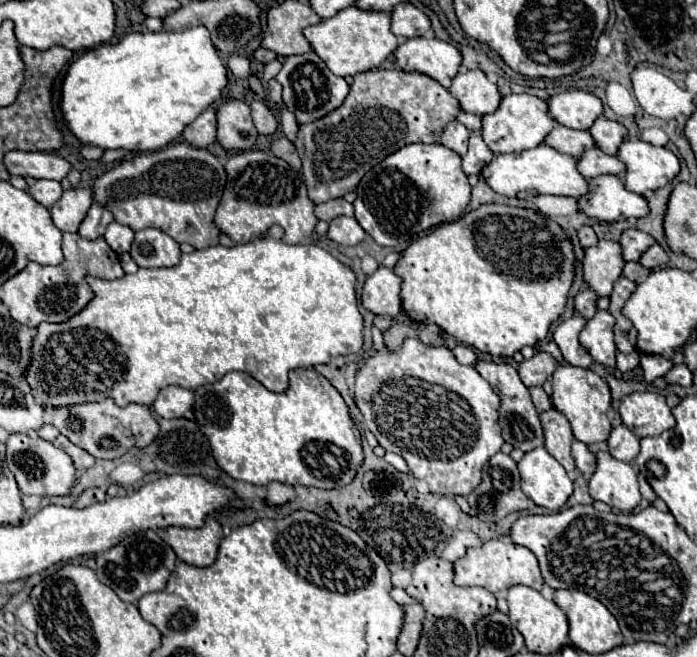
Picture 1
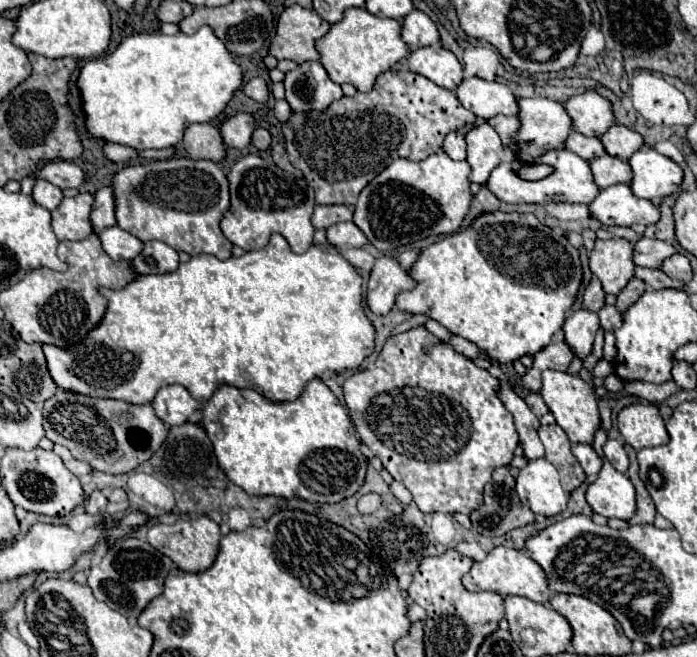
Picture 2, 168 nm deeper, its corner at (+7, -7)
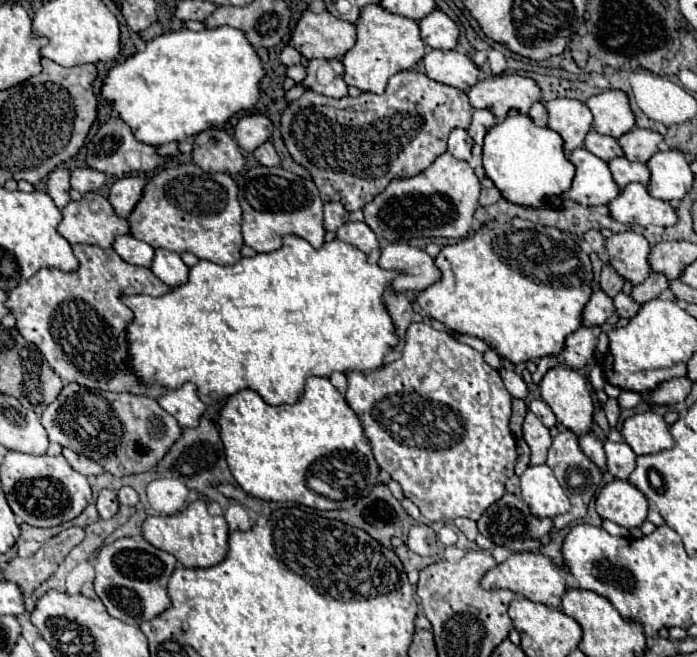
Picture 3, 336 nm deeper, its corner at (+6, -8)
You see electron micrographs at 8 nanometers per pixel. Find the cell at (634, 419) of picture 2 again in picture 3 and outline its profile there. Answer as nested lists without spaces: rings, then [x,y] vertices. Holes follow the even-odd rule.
[[[651,411],[625,419],[621,435],[637,455],[657,453],[675,445],[663,417]]]

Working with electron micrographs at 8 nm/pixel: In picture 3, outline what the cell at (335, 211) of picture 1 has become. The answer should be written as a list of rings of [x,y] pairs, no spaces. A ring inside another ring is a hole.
[[[339,201],[325,203],[325,229],[327,231],[337,231],[347,221],[349,221],[349,213]]]

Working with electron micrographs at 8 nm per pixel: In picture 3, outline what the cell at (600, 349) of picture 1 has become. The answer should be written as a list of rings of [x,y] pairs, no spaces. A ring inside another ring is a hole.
[[[621,291],[621,293],[617,293],[617,297],[615,297],[615,311],[617,311],[621,317],[631,319],[631,317],[637,315],[639,305],[631,299],[631,295],[627,295],[627,293]]]

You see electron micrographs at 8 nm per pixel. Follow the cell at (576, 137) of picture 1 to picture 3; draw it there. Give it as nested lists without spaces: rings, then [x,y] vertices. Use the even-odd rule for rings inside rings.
[[[591,131],[587,135],[585,149],[589,149],[593,155],[601,157],[603,161],[611,161],[611,159],[623,155],[623,149],[621,149],[621,145],[619,145],[617,139],[609,137],[609,135],[601,135],[597,131]]]

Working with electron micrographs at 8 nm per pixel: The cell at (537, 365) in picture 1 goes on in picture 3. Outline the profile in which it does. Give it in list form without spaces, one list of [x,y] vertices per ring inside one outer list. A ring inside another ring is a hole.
[[[593,325],[593,327],[579,327],[575,333],[571,333],[565,341],[565,349],[563,353],[555,355],[555,357],[543,357],[537,363],[537,371],[533,373],[533,383],[539,385],[541,377],[553,367],[553,365],[567,365],[571,369],[581,369],[587,363],[593,363],[593,349],[599,343],[599,333],[601,327]]]

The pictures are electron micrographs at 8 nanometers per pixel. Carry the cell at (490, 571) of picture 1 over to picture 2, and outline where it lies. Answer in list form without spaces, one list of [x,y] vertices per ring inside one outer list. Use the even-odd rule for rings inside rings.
[[[496,546],[486,560],[482,562],[474,562],[470,572],[464,574],[462,578],[464,588],[468,588],[470,592],[482,592],[482,590],[490,590],[496,592],[500,596],[508,596],[508,594],[518,594],[524,598],[530,598],[534,602],[546,604],[550,600],[550,590],[546,584],[546,574],[544,570],[524,552],[524,550],[516,550],[516,548],[506,548],[506,546]]]

